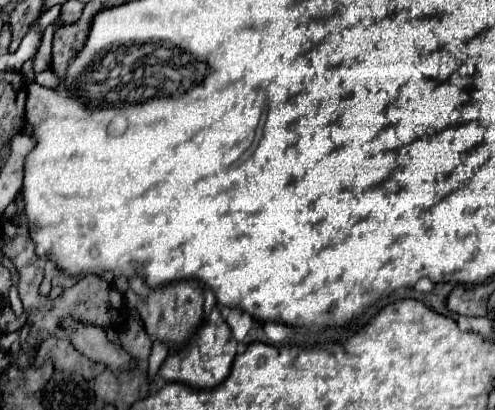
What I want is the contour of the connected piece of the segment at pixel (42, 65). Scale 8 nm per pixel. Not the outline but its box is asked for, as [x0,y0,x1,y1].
[33,22,57,73]

